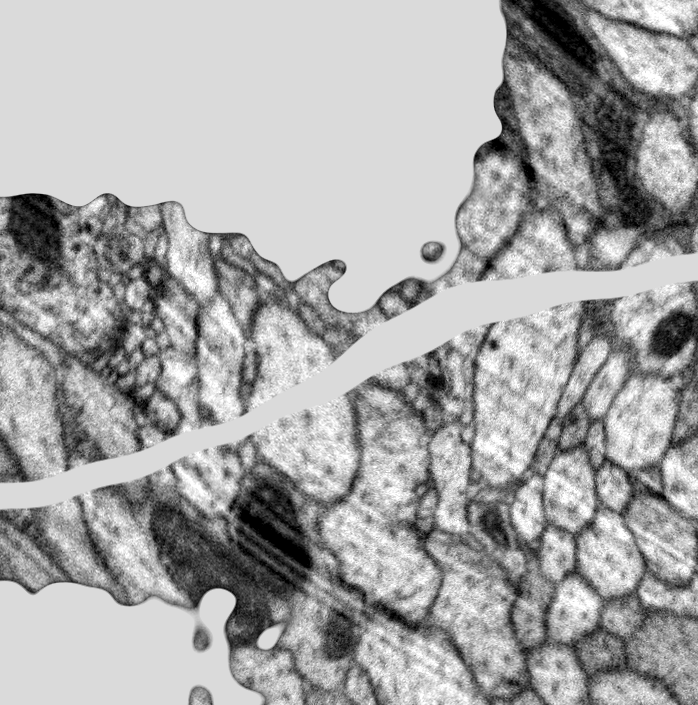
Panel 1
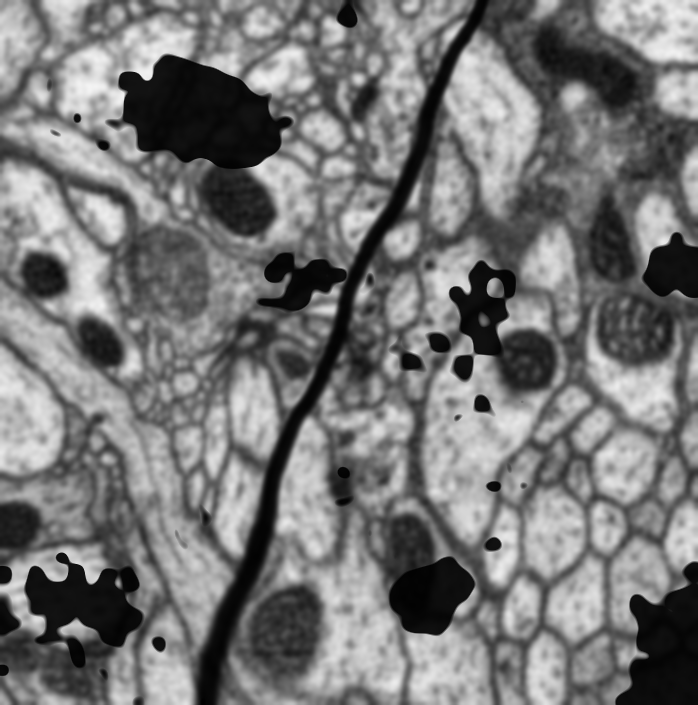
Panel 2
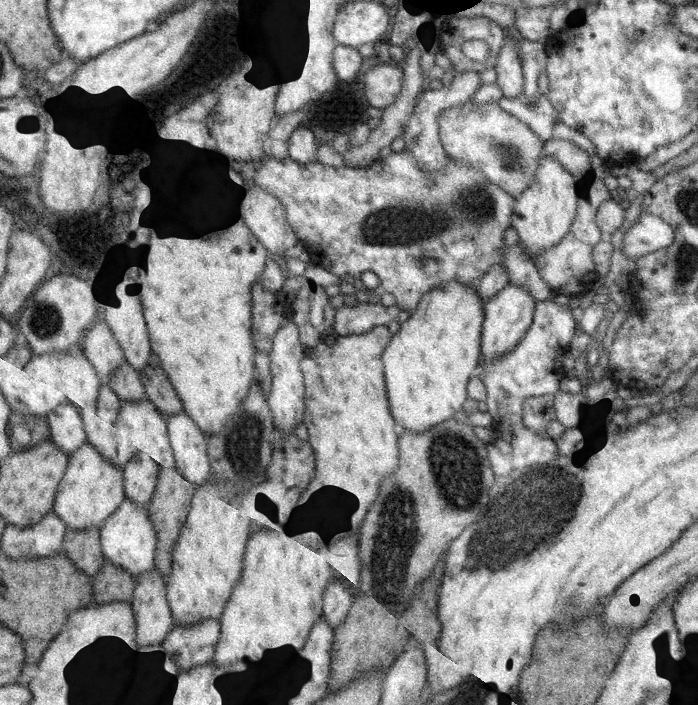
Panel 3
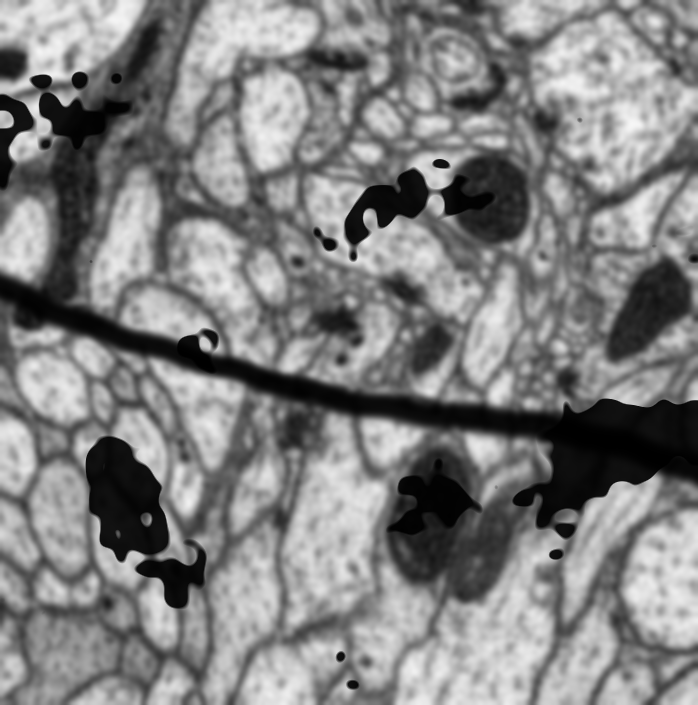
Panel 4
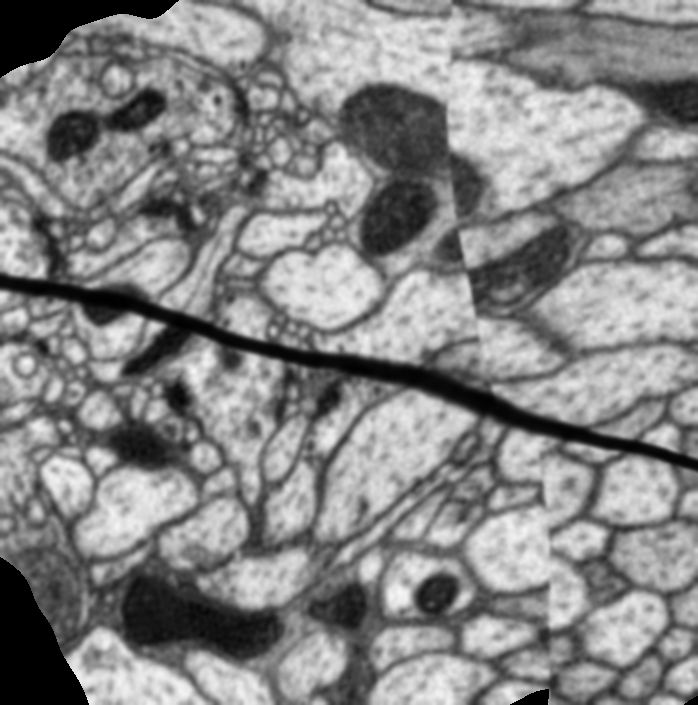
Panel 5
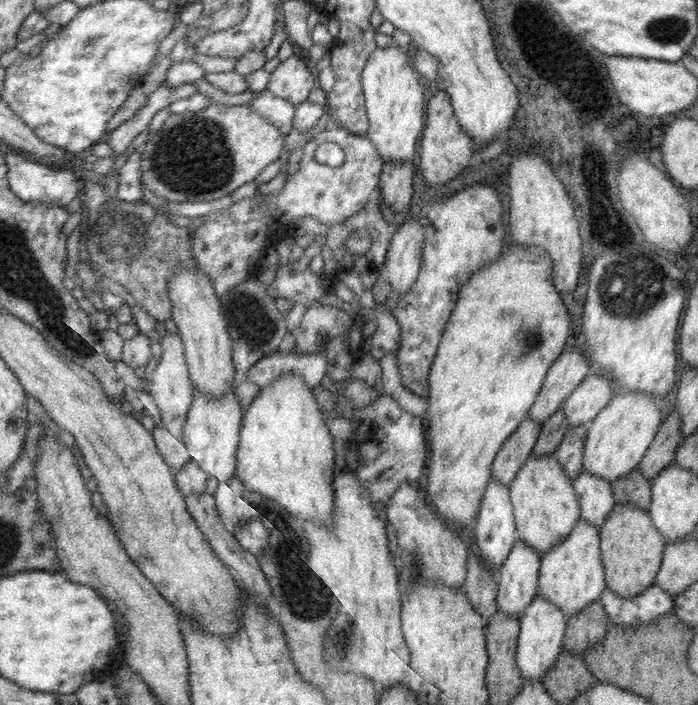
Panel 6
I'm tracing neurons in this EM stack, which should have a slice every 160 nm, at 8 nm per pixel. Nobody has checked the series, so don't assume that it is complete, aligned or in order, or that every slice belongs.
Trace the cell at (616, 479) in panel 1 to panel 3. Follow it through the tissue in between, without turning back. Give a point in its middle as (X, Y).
(66, 426)

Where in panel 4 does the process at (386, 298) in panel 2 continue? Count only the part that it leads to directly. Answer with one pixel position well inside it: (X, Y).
(263, 263)

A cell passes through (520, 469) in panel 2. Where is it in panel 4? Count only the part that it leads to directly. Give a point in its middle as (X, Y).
(151, 394)

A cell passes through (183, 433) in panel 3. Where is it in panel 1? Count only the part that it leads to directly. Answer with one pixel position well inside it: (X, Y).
(527, 513)

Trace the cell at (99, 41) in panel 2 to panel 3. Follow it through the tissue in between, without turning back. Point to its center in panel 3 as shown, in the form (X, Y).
(627, 78)

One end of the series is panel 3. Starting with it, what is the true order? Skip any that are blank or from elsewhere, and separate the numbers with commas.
3, 5, 1, 4, 6, 2

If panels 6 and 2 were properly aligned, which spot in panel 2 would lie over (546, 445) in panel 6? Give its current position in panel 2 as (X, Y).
(556, 450)

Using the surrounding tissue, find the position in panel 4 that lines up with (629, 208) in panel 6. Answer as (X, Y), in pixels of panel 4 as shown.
(35, 271)

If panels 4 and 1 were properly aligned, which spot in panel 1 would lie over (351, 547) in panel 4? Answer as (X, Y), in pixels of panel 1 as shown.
(358, 584)

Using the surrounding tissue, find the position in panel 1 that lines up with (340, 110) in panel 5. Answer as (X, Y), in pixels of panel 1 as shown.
(139, 489)

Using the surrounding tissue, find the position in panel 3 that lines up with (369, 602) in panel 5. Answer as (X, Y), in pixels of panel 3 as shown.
(78, 269)

